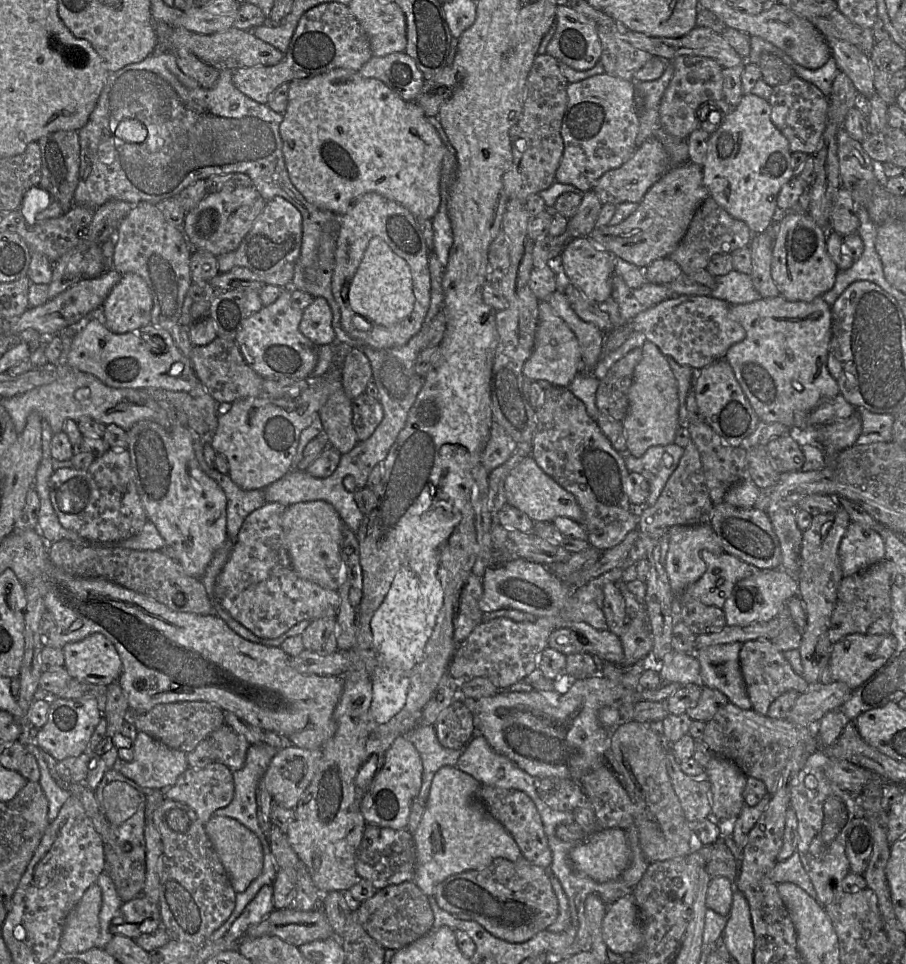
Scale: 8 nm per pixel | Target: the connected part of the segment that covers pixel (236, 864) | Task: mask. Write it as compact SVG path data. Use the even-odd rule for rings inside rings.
M213 816L206 824L208 835L236 893L244 892L263 870L263 848L259 838L233 818Z

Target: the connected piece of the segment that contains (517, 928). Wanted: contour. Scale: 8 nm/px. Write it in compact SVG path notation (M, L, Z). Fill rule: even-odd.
M497 858L488 866L451 875L440 882L434 892L439 907L453 915L468 914L493 936L511 943L525 942L552 925L558 917L558 900L552 889L549 869L535 866L528 860L516 862Z

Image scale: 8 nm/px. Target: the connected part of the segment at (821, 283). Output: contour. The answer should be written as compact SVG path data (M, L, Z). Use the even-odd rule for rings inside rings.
M807 212L783 213L772 247L771 276L786 300L811 302L834 286L838 267L827 252L826 238L827 232Z

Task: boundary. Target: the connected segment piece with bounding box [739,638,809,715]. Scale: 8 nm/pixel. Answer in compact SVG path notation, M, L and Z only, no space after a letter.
M766 638L744 642L739 653L739 663L753 710L761 715L766 715L772 702L783 693L795 690L801 694L809 685L794 672L783 652Z

